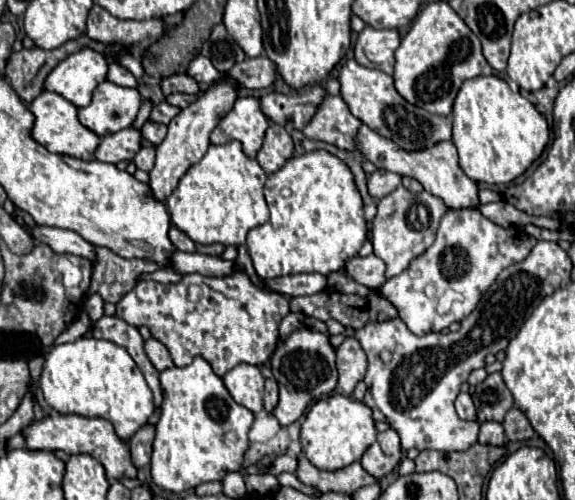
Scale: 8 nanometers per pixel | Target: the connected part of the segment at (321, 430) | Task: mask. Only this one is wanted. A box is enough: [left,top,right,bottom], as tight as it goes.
[301,394,377,470]

